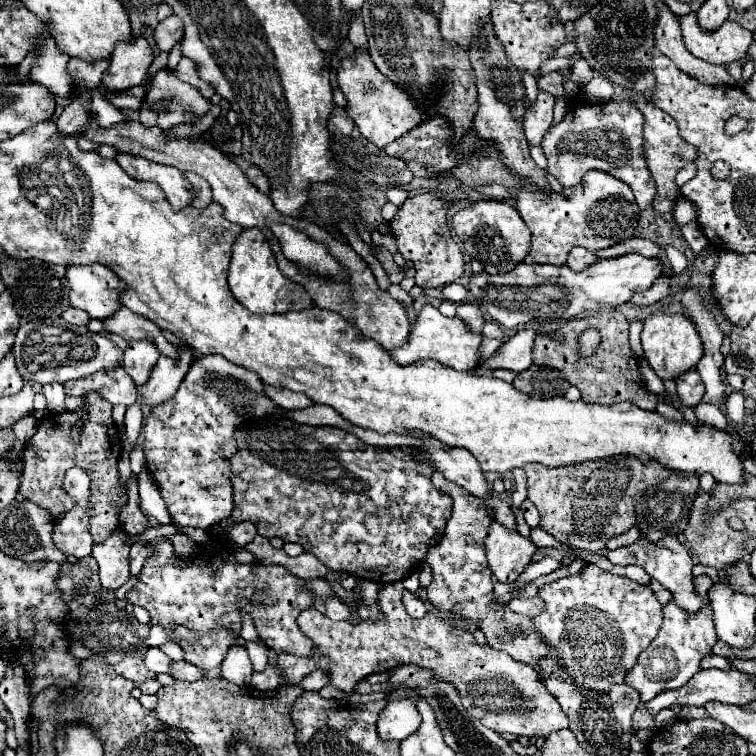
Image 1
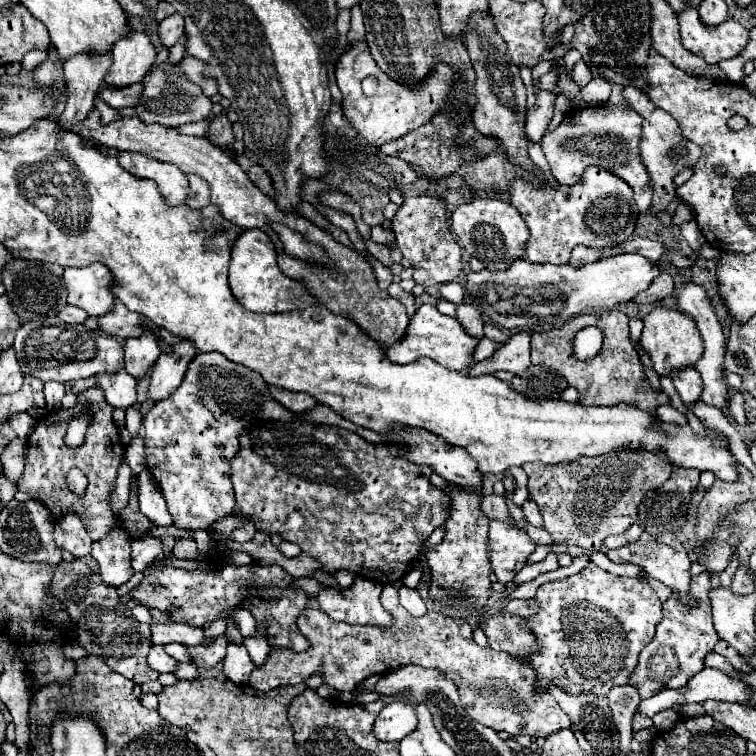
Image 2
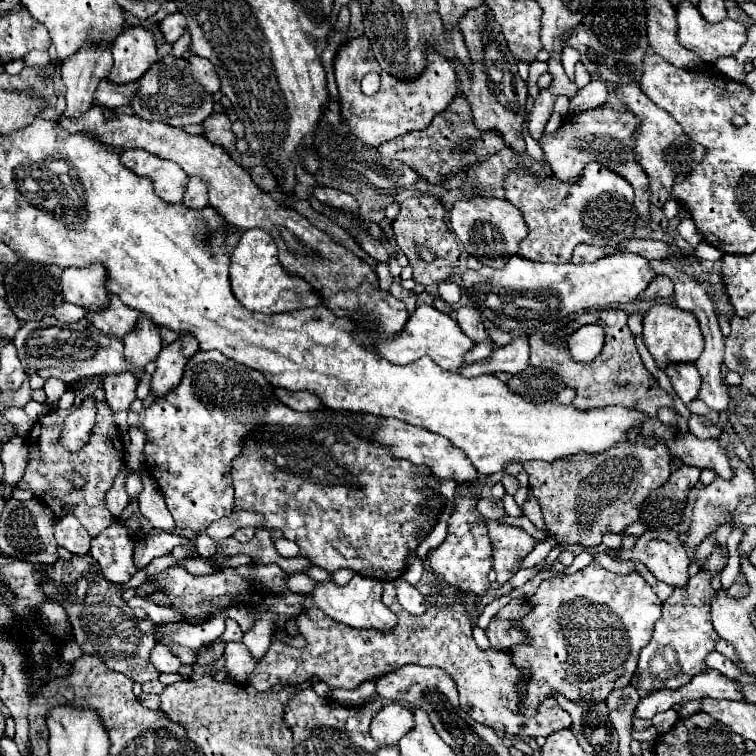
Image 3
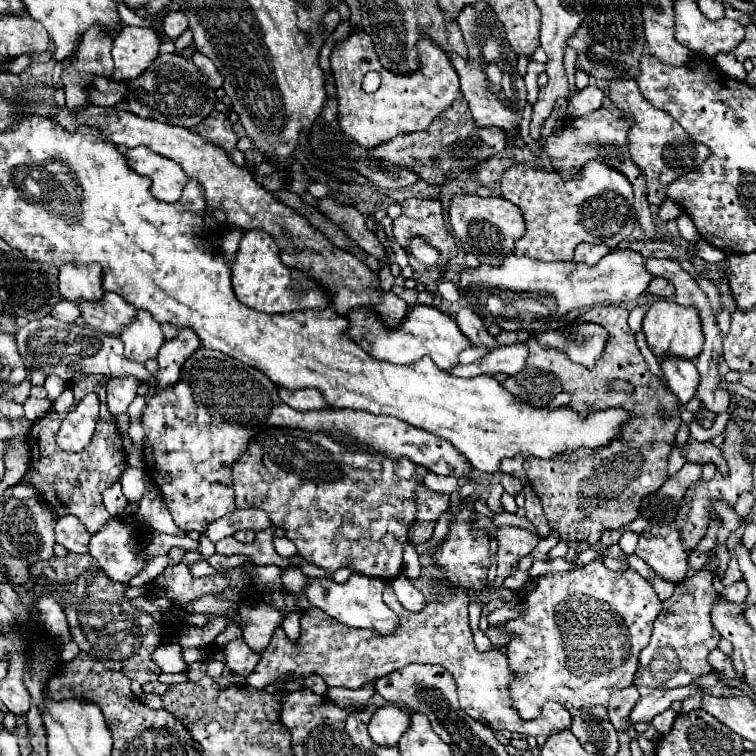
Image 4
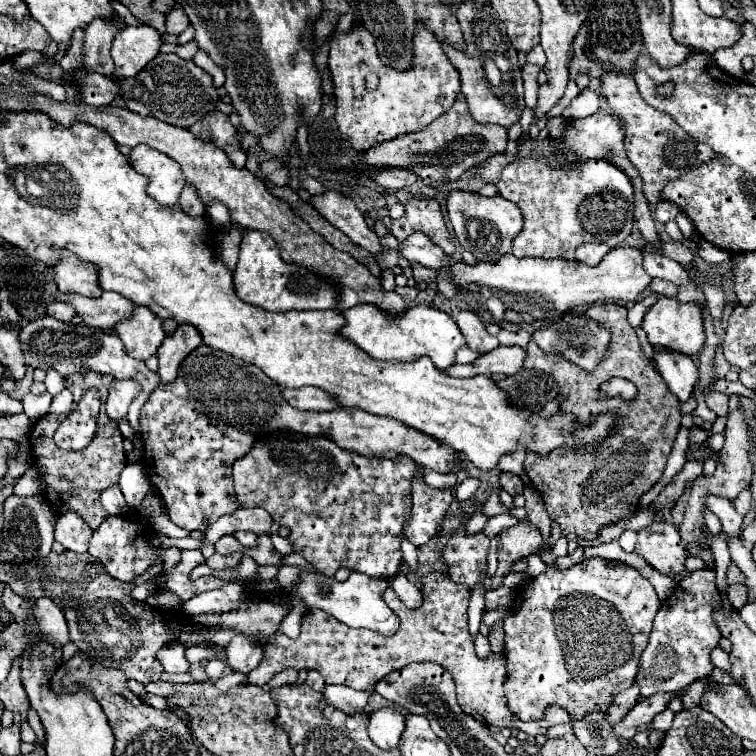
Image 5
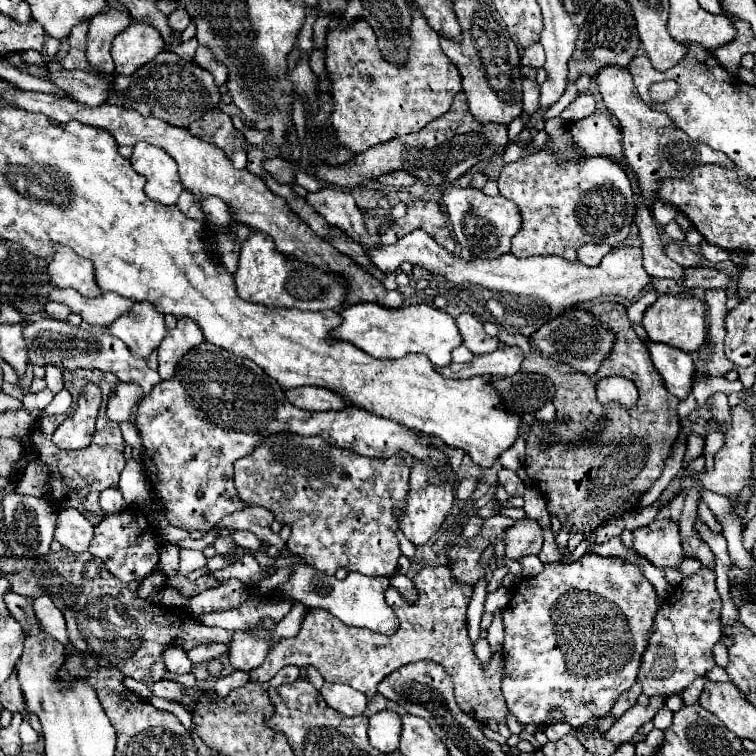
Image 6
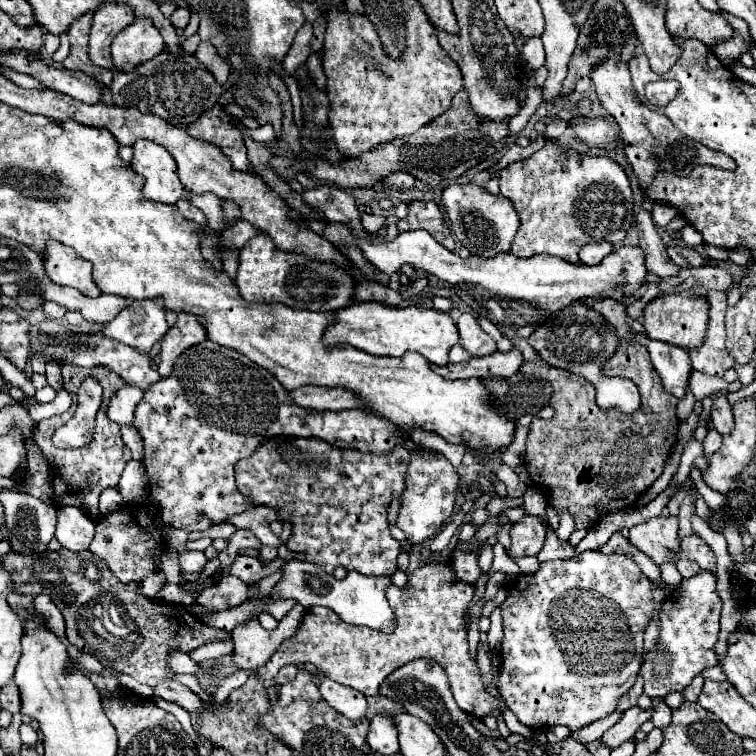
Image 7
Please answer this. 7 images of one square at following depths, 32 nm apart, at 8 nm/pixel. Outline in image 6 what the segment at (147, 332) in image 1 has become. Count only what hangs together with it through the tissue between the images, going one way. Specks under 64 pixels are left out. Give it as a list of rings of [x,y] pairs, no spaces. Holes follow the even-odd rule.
[[[58,286],[50,290],[48,300],[66,304],[72,312],[80,314],[88,324],[100,324],[100,326],[112,324],[112,320],[128,312],[128,308],[132,308],[134,304],[132,300],[124,296],[116,296],[114,292],[106,292],[98,298],[86,298],[72,288],[58,288]]]

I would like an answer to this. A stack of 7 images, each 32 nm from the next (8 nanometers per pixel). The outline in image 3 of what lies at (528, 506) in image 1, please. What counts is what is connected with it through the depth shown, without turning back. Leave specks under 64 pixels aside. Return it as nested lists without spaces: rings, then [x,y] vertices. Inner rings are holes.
[[[530,494],[528,496],[528,500],[526,500],[526,504],[522,506],[522,510],[524,510],[524,516],[536,526],[536,528],[540,528],[540,530],[544,530],[546,526],[544,526],[544,518],[542,518],[542,510],[540,510],[540,504],[536,502],[536,498]]]

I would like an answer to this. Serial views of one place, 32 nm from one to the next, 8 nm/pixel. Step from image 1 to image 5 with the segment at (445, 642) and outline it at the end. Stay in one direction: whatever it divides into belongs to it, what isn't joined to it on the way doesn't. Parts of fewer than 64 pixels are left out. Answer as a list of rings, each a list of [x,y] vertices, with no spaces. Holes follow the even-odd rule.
[[[428,572],[420,580],[422,584],[422,606],[408,608],[396,596],[396,592],[388,586],[384,592],[384,602],[394,610],[400,618],[400,628],[394,636],[382,636],[372,630],[350,628],[338,622],[334,616],[326,614],[324,610],[308,610],[302,620],[302,630],[296,640],[286,638],[282,634],[272,636],[264,660],[258,668],[248,674],[250,684],[264,686],[284,668],[296,670],[318,670],[326,684],[346,684],[354,690],[374,692],[376,684],[388,676],[390,672],[404,668],[412,662],[436,662],[444,666],[454,682],[456,682],[456,696],[460,708],[476,718],[482,724],[494,724],[498,728],[510,728],[512,724],[526,732],[528,736],[546,734],[550,726],[566,724],[568,714],[562,708],[548,708],[548,716],[538,722],[518,722],[514,714],[508,710],[508,702],[502,690],[506,680],[506,660],[502,654],[490,654],[486,660],[480,660],[474,652],[474,642],[468,634],[468,600],[470,588],[464,584],[456,584],[450,580],[448,572]]]

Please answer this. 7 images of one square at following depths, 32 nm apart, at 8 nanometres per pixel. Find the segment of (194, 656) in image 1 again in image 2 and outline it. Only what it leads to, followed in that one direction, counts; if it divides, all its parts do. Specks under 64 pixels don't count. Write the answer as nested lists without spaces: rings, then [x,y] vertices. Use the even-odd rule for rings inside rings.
[[[212,562],[210,572],[188,572],[182,568],[160,568],[152,570],[150,564],[144,570],[144,580],[140,586],[132,590],[132,598],[140,600],[146,606],[154,606],[160,610],[168,610],[174,616],[174,622],[186,622],[190,626],[206,626],[214,618],[230,618],[232,608],[248,608],[256,622],[268,624],[268,642],[270,646],[286,646],[296,652],[308,648],[308,640],[298,632],[296,618],[306,608],[308,596],[300,590],[292,590],[290,582],[292,576],[286,574],[278,564],[262,566],[262,564],[248,564],[248,566],[220,566]],[[218,636],[218,638],[206,640],[196,648],[188,648],[188,652],[198,668],[212,668],[226,656],[226,646],[228,646],[228,640],[224,640],[224,636]]]

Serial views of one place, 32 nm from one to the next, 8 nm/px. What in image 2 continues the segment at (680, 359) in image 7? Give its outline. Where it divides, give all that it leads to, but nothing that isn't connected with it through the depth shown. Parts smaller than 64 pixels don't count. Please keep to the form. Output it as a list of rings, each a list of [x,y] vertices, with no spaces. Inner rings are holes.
[[[688,366],[688,368],[680,368],[676,372],[670,374],[682,402],[688,406],[692,402],[696,402],[700,398],[700,392],[702,392],[702,378],[698,374],[698,370],[694,366]]]

